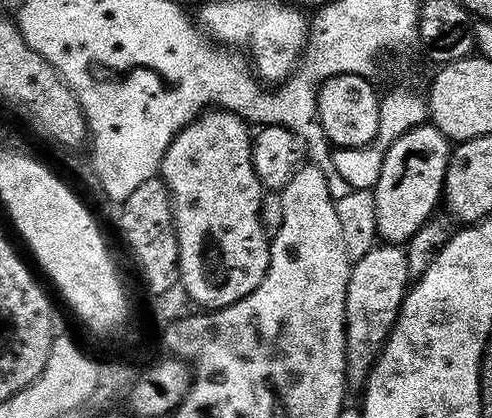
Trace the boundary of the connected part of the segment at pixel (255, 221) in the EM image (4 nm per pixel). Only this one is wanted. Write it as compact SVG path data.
M214 110L212 113L206 113L189 127L178 133L171 149L165 154L165 160L161 163L159 172L160 178L164 180L166 186L173 197L173 213L176 220L179 261L181 262L181 284L186 293L198 303L201 309L220 309L231 307L237 302L243 301L248 295L255 293L259 289L261 282L268 275L270 244L271 239L265 235L263 221L261 220L261 204L266 197L266 190L261 186L259 177L255 173L253 164L253 140L250 124L237 115L231 115L223 111Z

